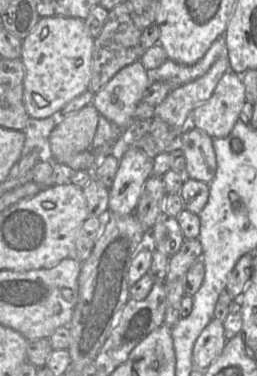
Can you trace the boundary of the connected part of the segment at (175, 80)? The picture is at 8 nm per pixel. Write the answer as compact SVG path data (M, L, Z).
M224 36L218 37L205 55L193 65L183 65L167 59L161 66L147 70L150 82L164 82L173 88L203 76L225 50Z

